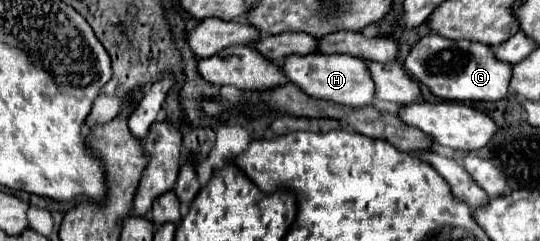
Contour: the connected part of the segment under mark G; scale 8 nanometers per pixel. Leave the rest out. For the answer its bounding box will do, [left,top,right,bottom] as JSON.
[405,35,511,101]

